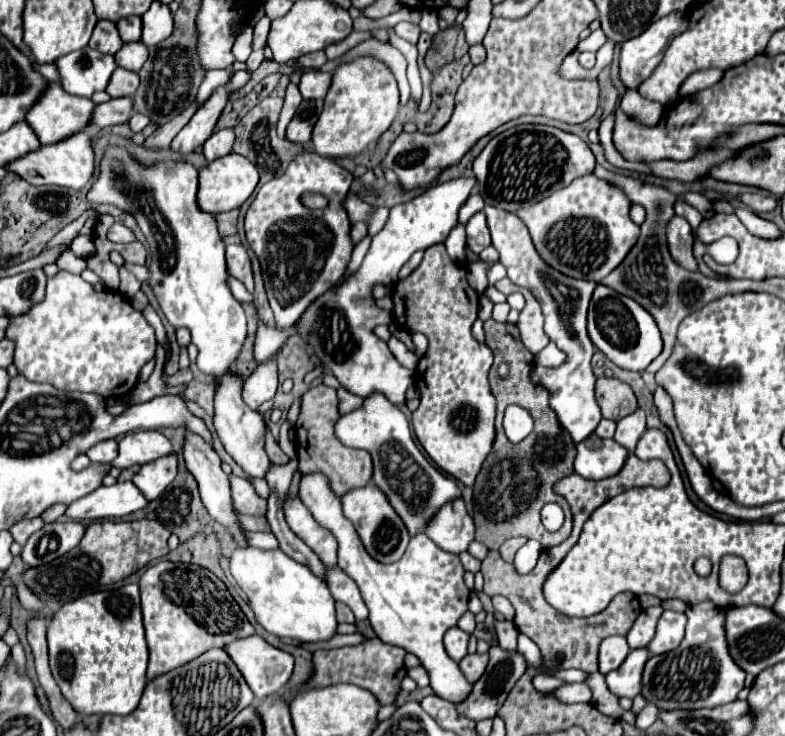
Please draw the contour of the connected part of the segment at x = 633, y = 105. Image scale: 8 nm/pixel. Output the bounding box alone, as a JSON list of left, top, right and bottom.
[620,90,664,126]

